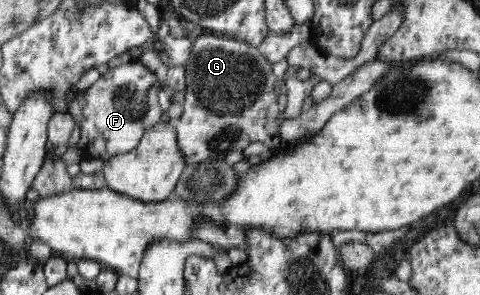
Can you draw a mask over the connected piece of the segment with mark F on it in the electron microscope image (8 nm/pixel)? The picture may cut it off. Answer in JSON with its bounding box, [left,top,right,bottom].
[67,60,161,162]

